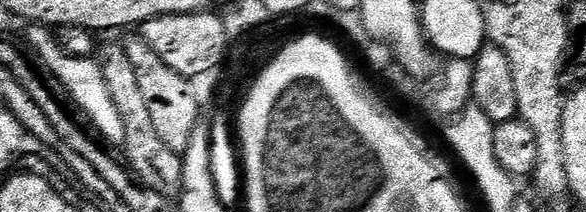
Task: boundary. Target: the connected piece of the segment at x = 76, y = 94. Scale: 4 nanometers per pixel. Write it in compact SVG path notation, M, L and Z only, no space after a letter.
M29 24L25 29L27 29L29 43L27 43L27 46L35 53L42 64L64 83L66 90L88 114L103 138L116 147L125 144L123 119L120 117L119 109L111 99L101 64L93 58L68 56L62 49L57 34L49 26Z

